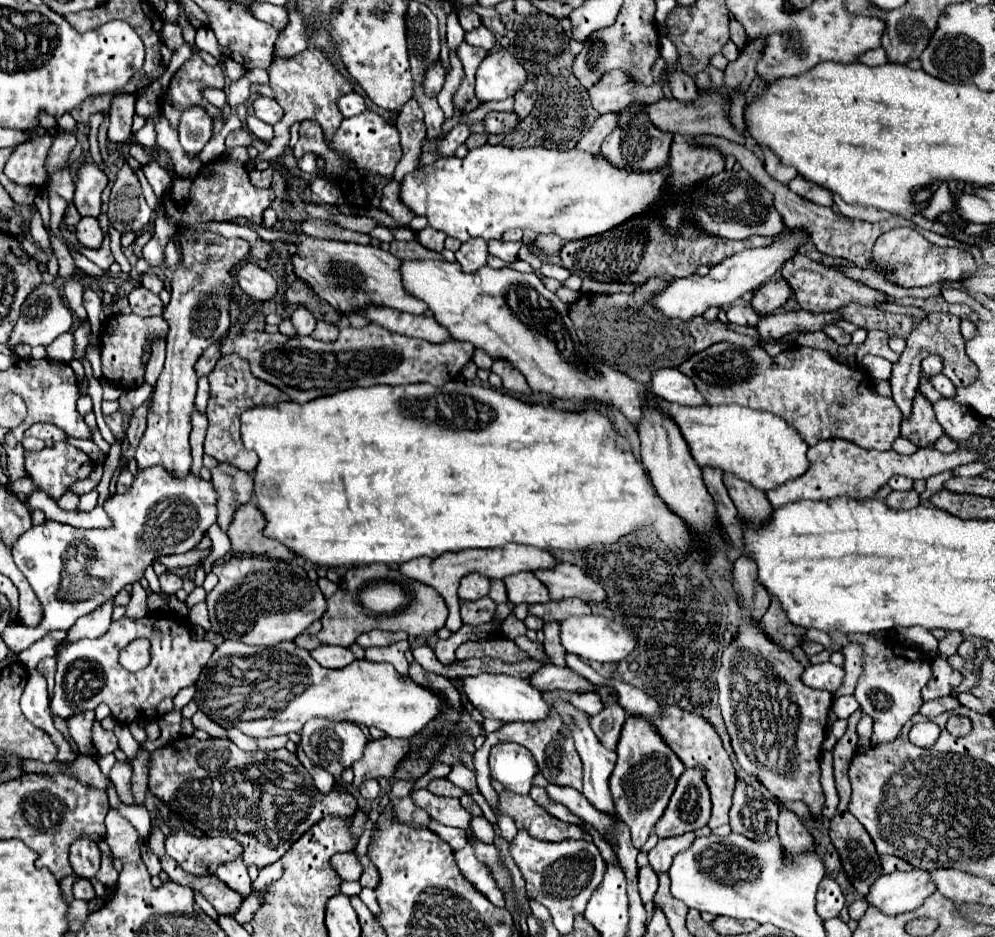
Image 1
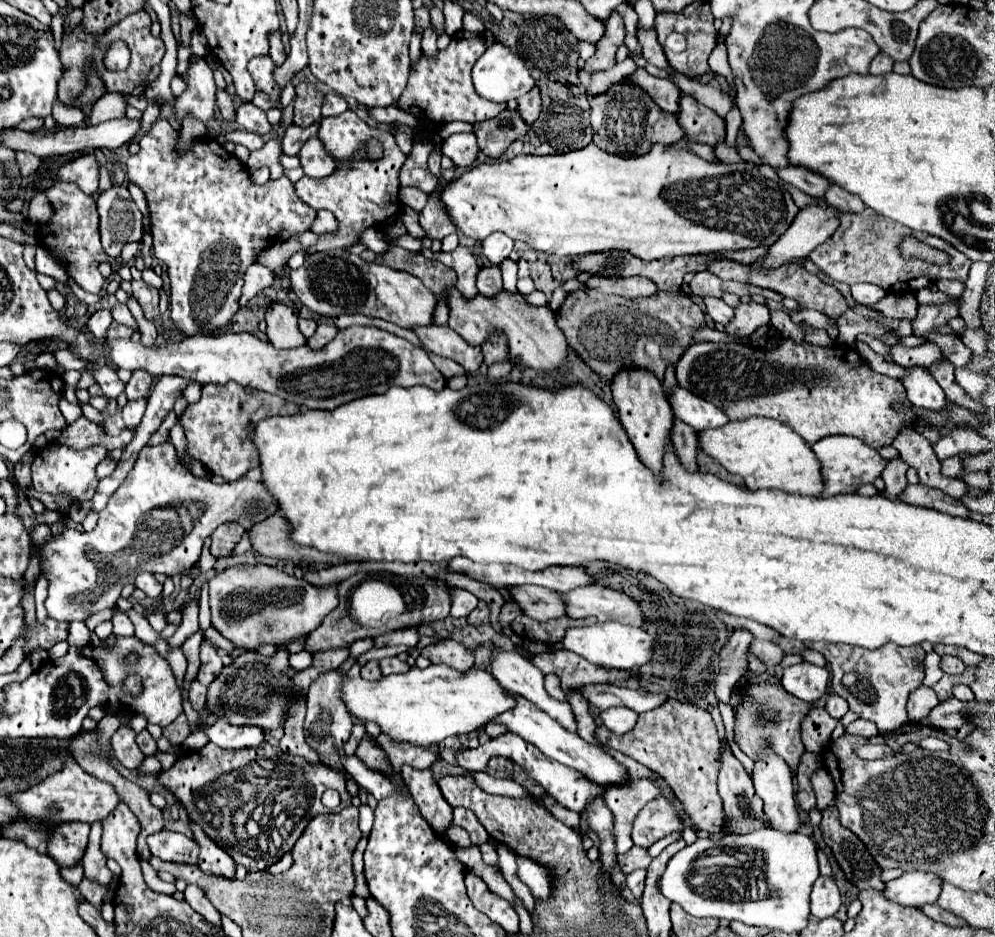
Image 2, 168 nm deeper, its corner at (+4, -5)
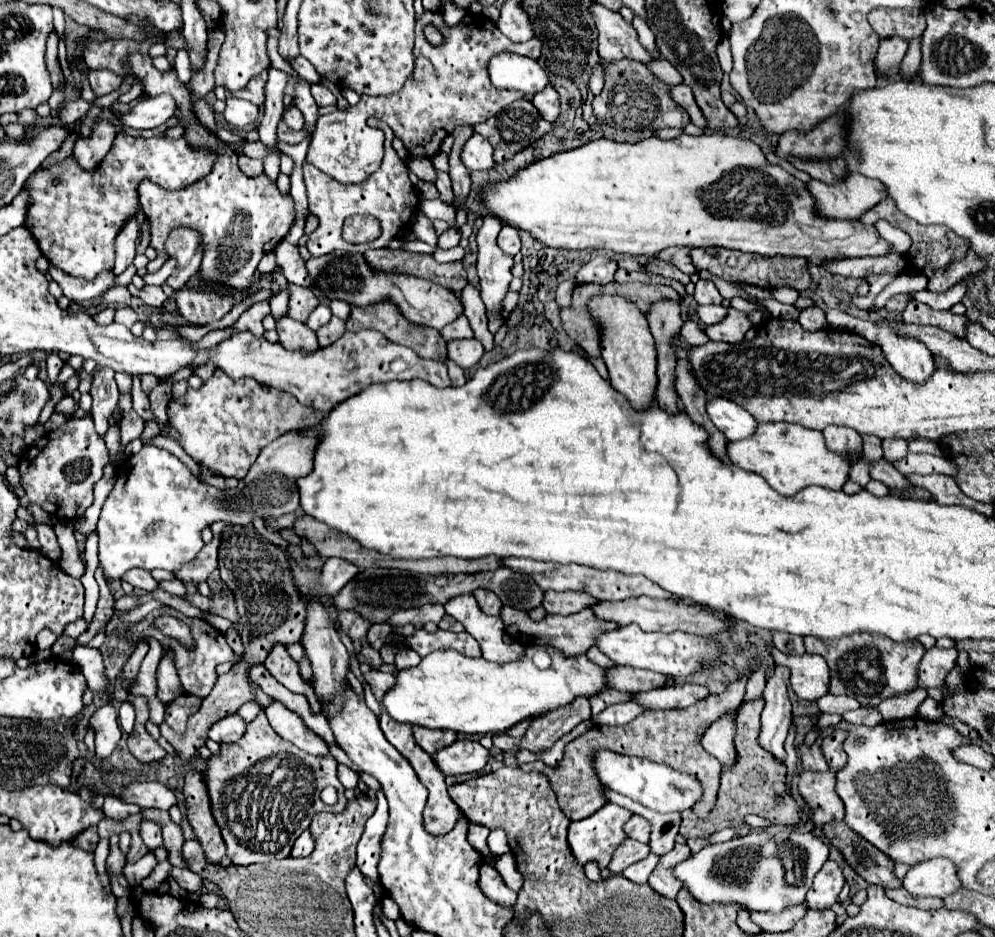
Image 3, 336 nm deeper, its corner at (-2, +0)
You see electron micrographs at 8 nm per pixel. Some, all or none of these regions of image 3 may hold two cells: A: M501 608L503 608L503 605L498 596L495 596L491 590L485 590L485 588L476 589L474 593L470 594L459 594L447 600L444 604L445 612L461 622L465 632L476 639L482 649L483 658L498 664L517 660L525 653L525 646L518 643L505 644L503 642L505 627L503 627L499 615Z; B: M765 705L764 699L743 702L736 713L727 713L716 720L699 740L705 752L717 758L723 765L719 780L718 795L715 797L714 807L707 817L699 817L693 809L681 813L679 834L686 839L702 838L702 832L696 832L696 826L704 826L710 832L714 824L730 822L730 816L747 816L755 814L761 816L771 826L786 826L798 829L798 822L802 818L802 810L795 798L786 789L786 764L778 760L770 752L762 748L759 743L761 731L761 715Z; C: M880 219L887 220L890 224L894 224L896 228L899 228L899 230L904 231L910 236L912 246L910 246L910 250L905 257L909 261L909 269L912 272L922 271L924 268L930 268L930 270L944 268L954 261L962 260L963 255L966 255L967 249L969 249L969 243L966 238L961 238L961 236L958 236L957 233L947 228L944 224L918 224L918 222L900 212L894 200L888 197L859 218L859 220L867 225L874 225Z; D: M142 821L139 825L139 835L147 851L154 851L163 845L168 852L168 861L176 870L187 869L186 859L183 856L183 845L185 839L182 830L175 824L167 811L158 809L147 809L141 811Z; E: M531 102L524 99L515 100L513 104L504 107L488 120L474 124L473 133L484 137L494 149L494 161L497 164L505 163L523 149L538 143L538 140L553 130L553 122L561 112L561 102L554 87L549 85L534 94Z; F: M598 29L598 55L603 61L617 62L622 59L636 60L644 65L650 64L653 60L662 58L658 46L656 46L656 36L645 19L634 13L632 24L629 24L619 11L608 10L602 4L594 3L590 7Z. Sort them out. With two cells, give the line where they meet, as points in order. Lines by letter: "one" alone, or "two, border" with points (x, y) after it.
A: two, border (473, 593), (473, 598), (483, 611), (498, 615)
B: two, border (735, 714), (733, 716), (734, 735), (732, 741), (734, 760), (730, 764), (723, 765)
C: one
D: two, border (143, 817), (151, 819), (159, 827), (163, 844)
E: two, border (531, 101), (537, 111), (545, 119), (552, 122)
F: two, border (632, 24), (639, 42), (653, 59)

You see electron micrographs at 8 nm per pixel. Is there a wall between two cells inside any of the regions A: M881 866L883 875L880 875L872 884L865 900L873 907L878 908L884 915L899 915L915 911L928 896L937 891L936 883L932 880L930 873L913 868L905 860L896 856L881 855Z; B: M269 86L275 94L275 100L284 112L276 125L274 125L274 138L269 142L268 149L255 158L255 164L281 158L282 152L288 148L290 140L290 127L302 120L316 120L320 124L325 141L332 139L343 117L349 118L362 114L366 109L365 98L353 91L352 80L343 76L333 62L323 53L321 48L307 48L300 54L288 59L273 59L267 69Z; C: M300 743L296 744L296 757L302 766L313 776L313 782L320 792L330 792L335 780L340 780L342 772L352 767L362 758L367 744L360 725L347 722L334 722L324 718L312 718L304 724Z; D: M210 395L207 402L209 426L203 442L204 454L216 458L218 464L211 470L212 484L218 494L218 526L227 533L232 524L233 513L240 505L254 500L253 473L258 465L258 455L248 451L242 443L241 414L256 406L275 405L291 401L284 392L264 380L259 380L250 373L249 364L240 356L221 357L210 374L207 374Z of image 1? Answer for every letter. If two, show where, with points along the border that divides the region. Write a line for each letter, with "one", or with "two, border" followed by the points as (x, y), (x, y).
A: two, border (913, 868), (907, 871), (896, 870), (883, 874)
B: two, border (352, 91), (344, 93), (335, 102), (337, 110), (342, 117)
C: two, border (300, 743), (304, 753), (336, 779)
D: two, border (218, 463), (230, 463), (252, 475)

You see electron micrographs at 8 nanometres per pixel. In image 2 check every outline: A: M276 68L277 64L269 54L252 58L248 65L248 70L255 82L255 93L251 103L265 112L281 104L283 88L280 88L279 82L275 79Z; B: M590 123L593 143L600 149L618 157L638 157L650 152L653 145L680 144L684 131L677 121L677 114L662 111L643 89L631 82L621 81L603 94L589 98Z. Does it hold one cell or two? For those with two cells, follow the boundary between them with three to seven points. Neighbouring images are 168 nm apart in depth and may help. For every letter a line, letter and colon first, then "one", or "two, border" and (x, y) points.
A: two, border (255, 90), (261, 89), (279, 105)
B: one

